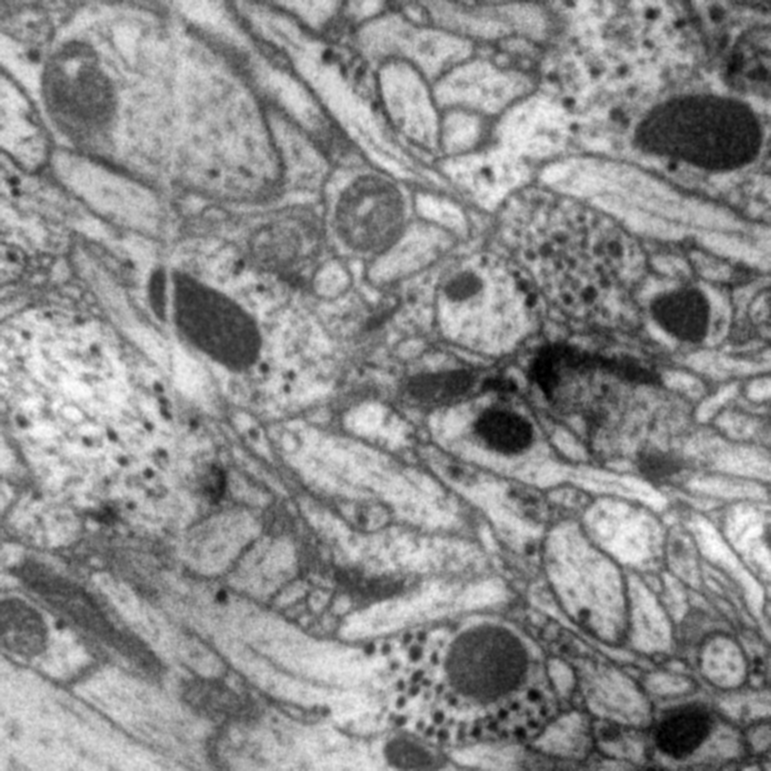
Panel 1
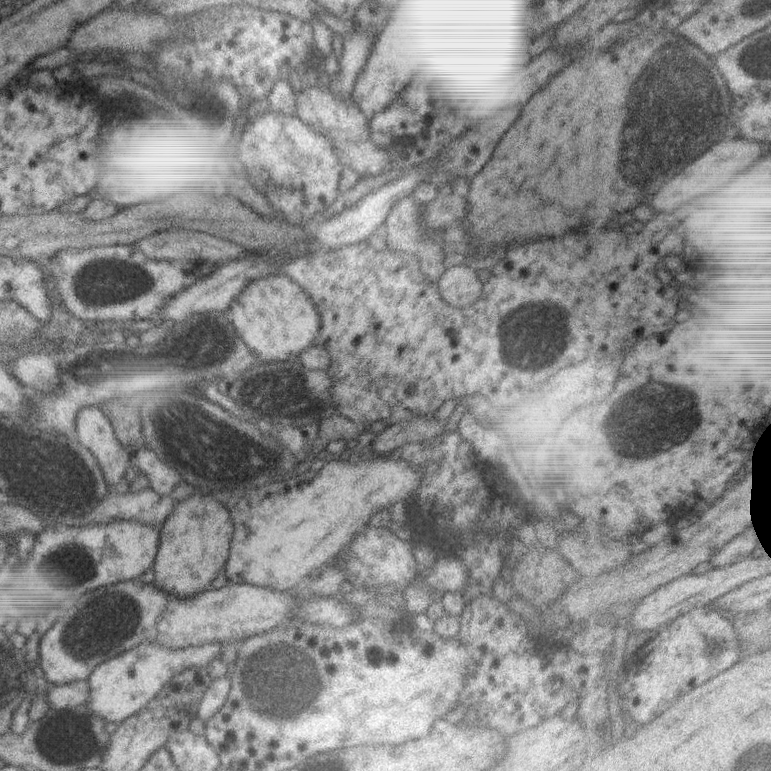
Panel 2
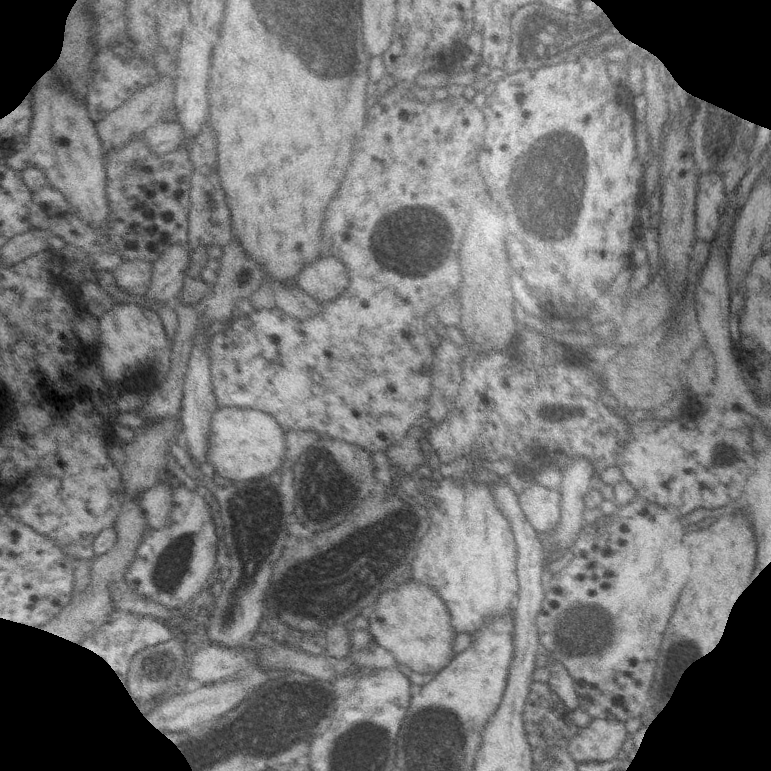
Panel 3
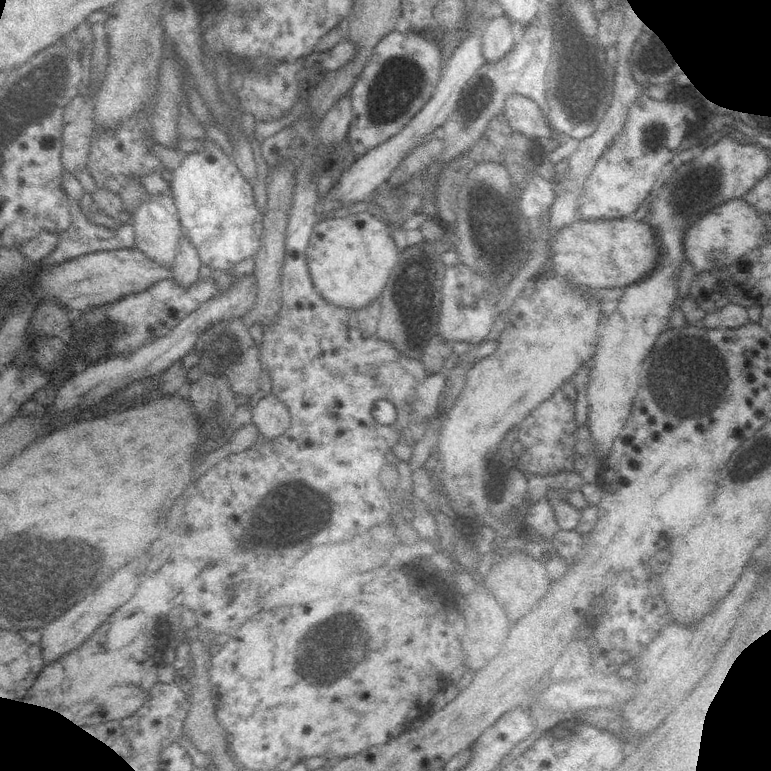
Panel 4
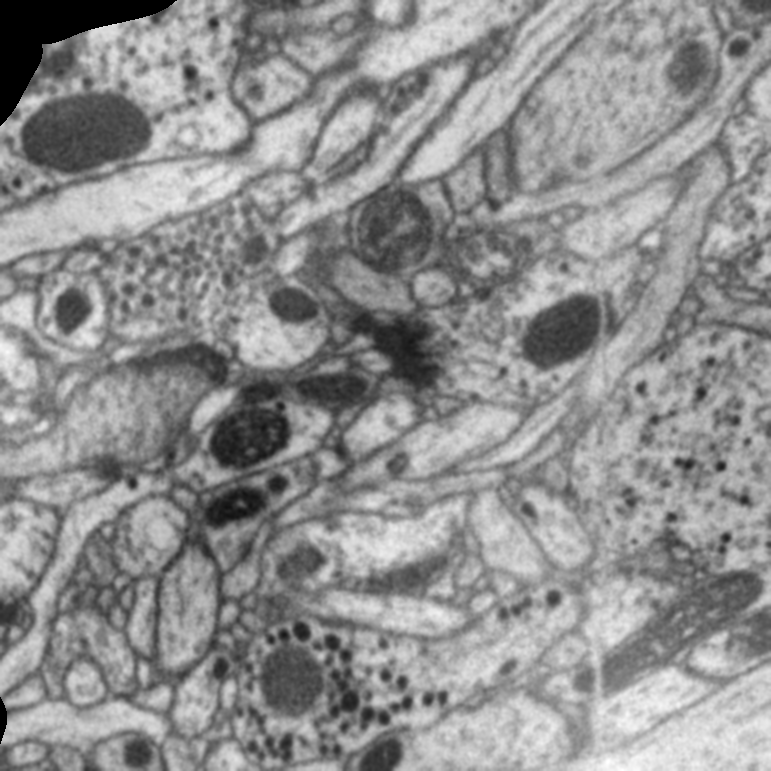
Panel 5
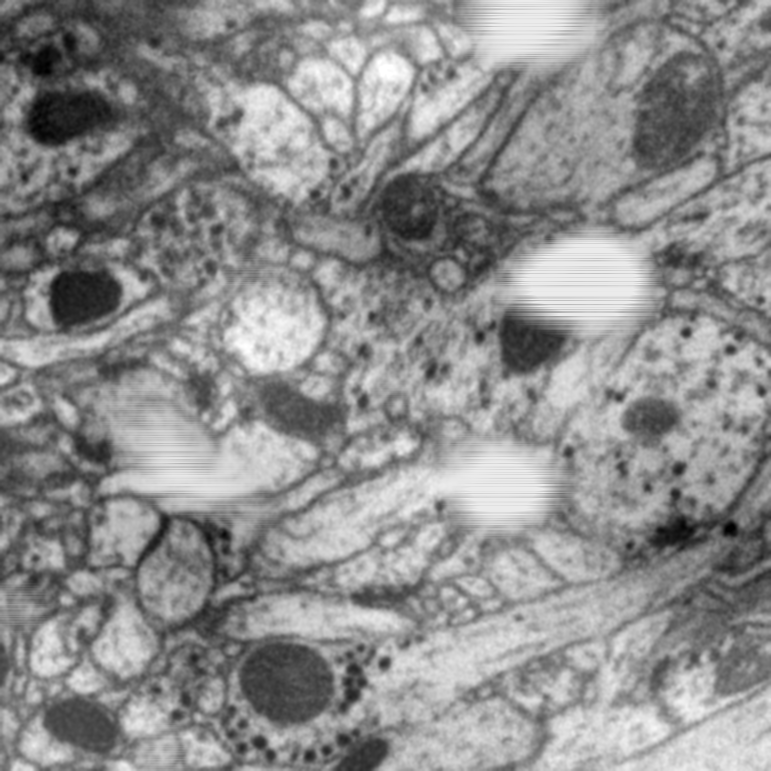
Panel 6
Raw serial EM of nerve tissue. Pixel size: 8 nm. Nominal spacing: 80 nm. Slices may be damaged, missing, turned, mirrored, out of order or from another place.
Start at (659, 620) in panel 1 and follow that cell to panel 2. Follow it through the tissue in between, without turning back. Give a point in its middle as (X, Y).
(119, 688)

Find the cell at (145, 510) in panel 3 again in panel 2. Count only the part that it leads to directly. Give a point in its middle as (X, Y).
(177, 245)

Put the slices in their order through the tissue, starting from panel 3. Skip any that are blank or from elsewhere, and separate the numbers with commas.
3, 2, 4, 6, 1, 5

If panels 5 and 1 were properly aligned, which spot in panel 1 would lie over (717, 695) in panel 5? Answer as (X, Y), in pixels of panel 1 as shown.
(41, 687)

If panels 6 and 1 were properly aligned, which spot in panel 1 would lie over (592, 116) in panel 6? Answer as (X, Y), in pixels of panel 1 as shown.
(175, 103)

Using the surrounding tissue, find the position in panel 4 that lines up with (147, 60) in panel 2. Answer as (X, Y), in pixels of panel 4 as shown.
(167, 50)

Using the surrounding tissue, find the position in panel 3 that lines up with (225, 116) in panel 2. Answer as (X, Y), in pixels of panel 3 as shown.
(68, 393)

